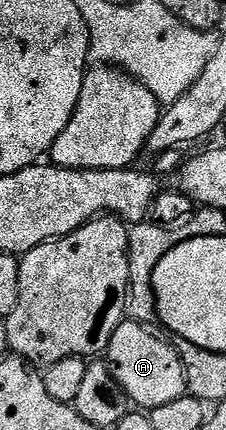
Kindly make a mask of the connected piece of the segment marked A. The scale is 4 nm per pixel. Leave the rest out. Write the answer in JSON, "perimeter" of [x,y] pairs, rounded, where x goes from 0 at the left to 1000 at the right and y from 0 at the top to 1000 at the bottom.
{"perimeter":[[[540,747],[491,784],[473,819],[482,865],[553,907],[575,940],[624,951],[739,942],[743,935],[774,933],[827,909],[819,860],[792,821],[774,821],[765,800],[743,786],[708,788],[704,781],[673,779],[677,774],[628,751]]]}

